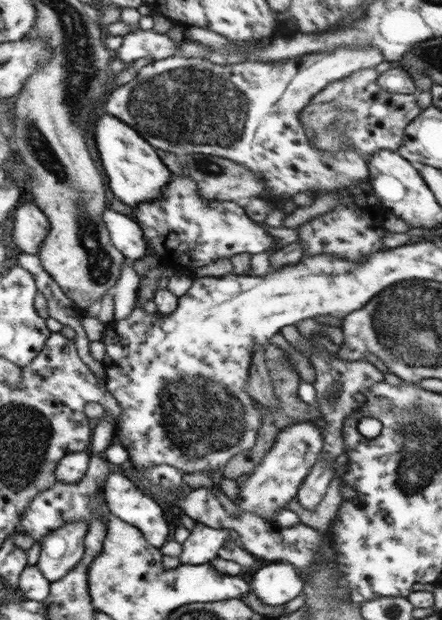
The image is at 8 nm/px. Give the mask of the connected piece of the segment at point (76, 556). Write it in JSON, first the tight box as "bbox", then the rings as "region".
{"bbox":[36,520,86,583],"region":[[[73,520],[39,540],[40,551],[36,567],[49,583],[62,581],[65,574],[81,560],[86,524],[81,520]]]}

